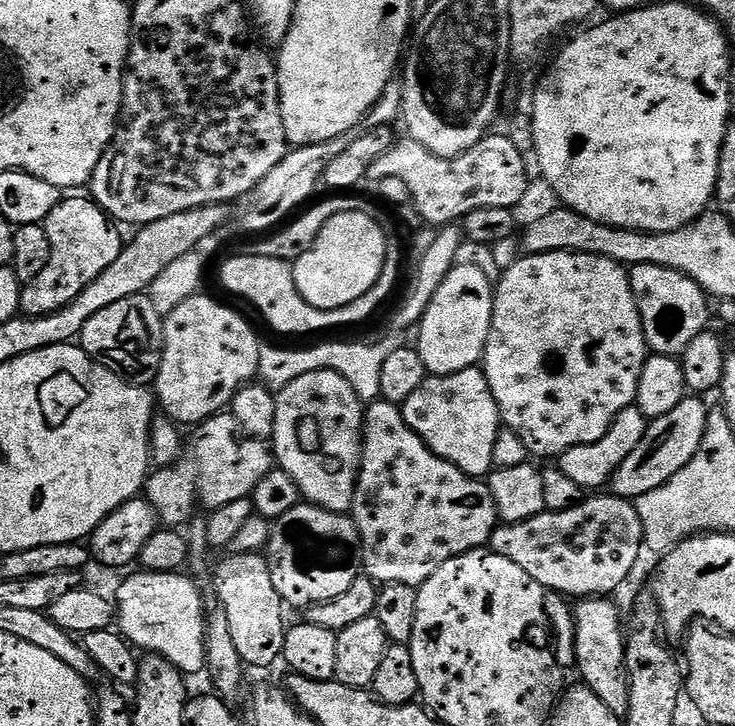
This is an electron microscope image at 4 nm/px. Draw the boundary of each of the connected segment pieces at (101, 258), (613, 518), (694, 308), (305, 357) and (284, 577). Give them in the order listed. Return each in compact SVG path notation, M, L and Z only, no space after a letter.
M84 194L69 195L72 196L69 200L68 197L61 199L60 204L54 206L54 210L50 210L50 214L44 219L43 226L50 238L50 262L46 262L46 270L42 270L38 278L24 284L24 293L20 302L20 311L23 315L45 316L56 312L74 298L78 298L78 294L82 294L82 290L86 290L86 286L90 286L90 282L94 282L94 278L98 278L98 274L102 274L102 270L106 270L106 266L110 266L110 262L118 258L122 247L121 229L96 205L95 200L87 195L84 195L85 197L80 195Z
M592 494L578 506L561 512L545 510L526 522L517 524L501 523L492 531L491 551L502 558L510 558L514 566L522 566L534 582L538 582L549 592L558 592L569 598L608 598L628 580L628 575L636 568L640 552L645 547L642 519L631 499L607 494Z
M633 264L630 268L632 293L640 311L644 341L658 356L679 357L680 353L709 327L708 303L710 297L686 274L666 266Z
M388 336L377 344L347 344L344 340L332 340L329 344L316 344L313 348L275 348L268 342L260 345L260 370L258 380L261 385L280 394L287 389L290 382L302 378L302 374L311 372L336 372L358 394L361 402L371 402L380 399L382 386L382 362L386 362L389 354L401 347L402 340L396 336Z
M301 502L294 506L294 510L289 510L287 514L282 514L282 518L275 520L268 539L266 555L270 566L270 578L274 578L274 590L278 590L280 599L289 609L303 610L311 604L321 604L338 598L338 594L350 590L354 578L362 574L360 535L351 515L331 512L311 502Z

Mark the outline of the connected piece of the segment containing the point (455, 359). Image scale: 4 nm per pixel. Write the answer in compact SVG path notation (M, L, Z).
M457 263L450 274L446 274L446 282L438 286L438 294L434 294L415 333L414 347L422 354L422 362L429 374L458 374L467 368L477 367L483 361L492 321L493 295L493 280L486 278L476 264Z

